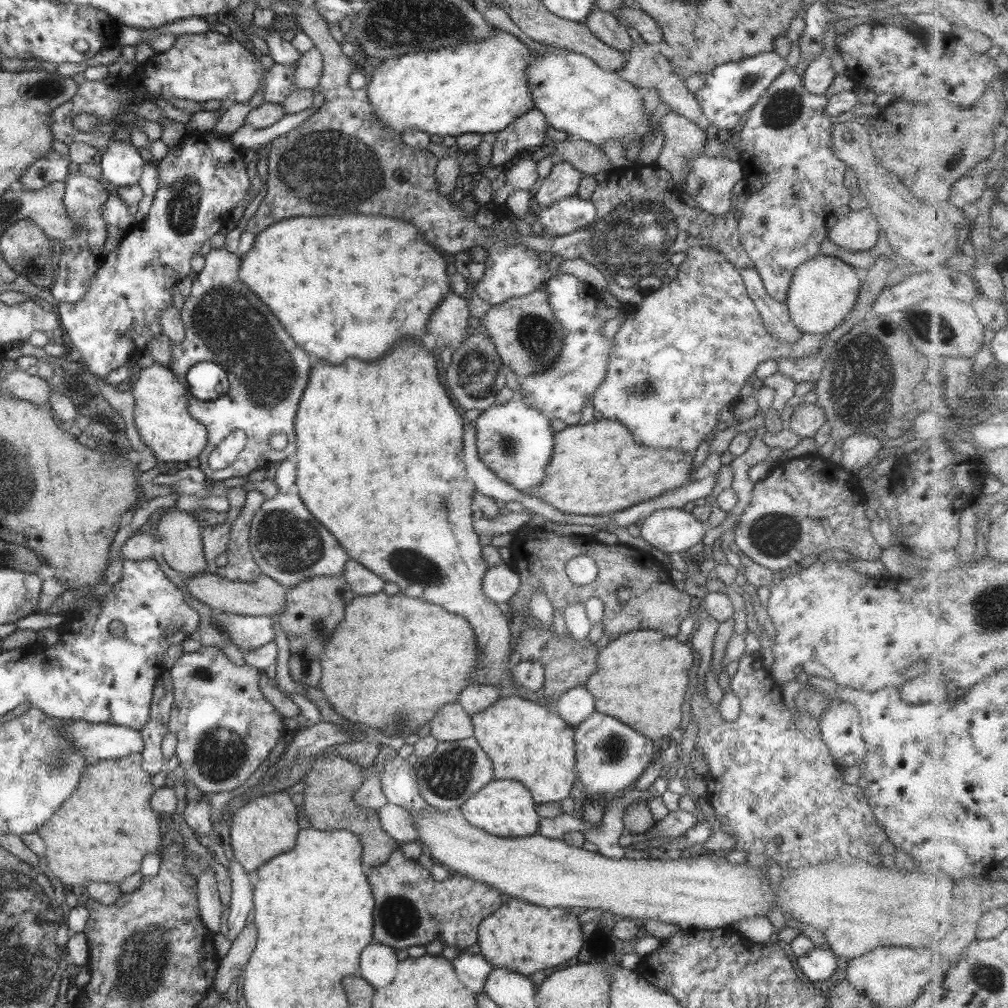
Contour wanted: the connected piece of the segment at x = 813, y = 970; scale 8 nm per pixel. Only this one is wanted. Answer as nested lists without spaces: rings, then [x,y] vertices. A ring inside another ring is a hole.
[[[813,947],[807,954],[796,957],[796,965],[811,982],[828,980],[836,968],[835,954],[829,949]]]

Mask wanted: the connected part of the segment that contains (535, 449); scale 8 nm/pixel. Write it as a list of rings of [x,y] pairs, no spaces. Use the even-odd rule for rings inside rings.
[[[513,394],[502,404],[489,405],[475,420],[473,428],[479,460],[497,474],[497,478],[511,484],[520,493],[535,488],[541,482],[545,476],[545,464],[553,450],[553,431],[546,414],[527,406],[519,394]]]

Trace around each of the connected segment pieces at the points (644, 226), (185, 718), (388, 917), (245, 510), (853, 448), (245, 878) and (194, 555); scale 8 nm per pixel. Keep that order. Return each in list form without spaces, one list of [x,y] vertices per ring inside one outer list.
[[[634,163],[630,166],[621,166],[612,168],[602,182],[596,184],[595,190],[591,195],[590,201],[596,208],[596,217],[592,224],[585,228],[560,236],[551,237],[542,233],[525,237],[519,235],[521,244],[525,244],[535,252],[549,252],[552,256],[561,256],[562,260],[573,260],[573,258],[583,258],[587,264],[591,264],[597,270],[608,270],[609,274],[621,273],[623,276],[639,278],[636,286],[641,289],[659,289],[662,286],[661,280],[655,276],[649,275],[649,272],[655,267],[667,265],[670,256],[677,252],[687,252],[689,248],[695,246],[705,246],[713,249],[713,252],[721,252],[723,258],[733,264],[739,276],[742,278],[747,297],[752,301],[754,308],[760,315],[765,331],[776,340],[783,343],[791,343],[798,340],[799,330],[791,323],[788,309],[784,303],[779,303],[770,298],[765,293],[765,288],[757,274],[751,259],[745,254],[744,248],[740,242],[738,232],[738,216],[733,212],[725,212],[721,216],[713,216],[699,207],[688,207],[681,201],[681,191],[671,179],[671,175],[665,169],[655,165],[640,165]]]
[[[203,645],[195,652],[181,654],[168,671],[173,704],[169,710],[167,730],[177,740],[174,755],[179,767],[185,770],[184,780],[207,796],[241,786],[263,760],[267,760],[271,748],[286,730],[271,693],[258,684],[259,670],[247,664],[235,665],[219,647]]]
[[[400,846],[393,848],[389,858],[381,866],[364,869],[374,899],[372,940],[399,951],[409,946],[425,946],[432,940],[439,940],[443,946],[465,950],[478,939],[477,929],[481,920],[496,912],[501,904],[499,891],[482,882],[459,873],[449,873],[443,881],[435,881],[427,869],[414,859],[408,859]]]
[[[253,489],[245,494],[245,502],[237,518],[231,522],[225,556],[226,564],[217,568],[215,575],[230,581],[253,582],[260,575],[249,550],[249,523],[263,503],[263,494]]]
[[[864,434],[849,436],[840,448],[842,453],[839,465],[847,472],[851,472],[854,468],[865,467],[873,456],[878,454],[881,447],[881,442],[875,437]]]
[[[230,860],[227,868],[230,884],[229,914],[225,926],[225,938],[232,941],[246,925],[247,914],[252,909],[252,876],[243,870],[235,860]]]
[[[163,508],[156,526],[156,538],[163,546],[164,562],[183,578],[201,575],[206,564],[201,550],[201,529],[193,513]]]

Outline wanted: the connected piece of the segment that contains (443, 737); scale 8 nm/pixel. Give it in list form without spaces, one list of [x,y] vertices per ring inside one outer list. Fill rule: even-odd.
[[[447,702],[440,706],[428,725],[430,735],[438,742],[463,740],[473,734],[470,715],[457,702]]]

